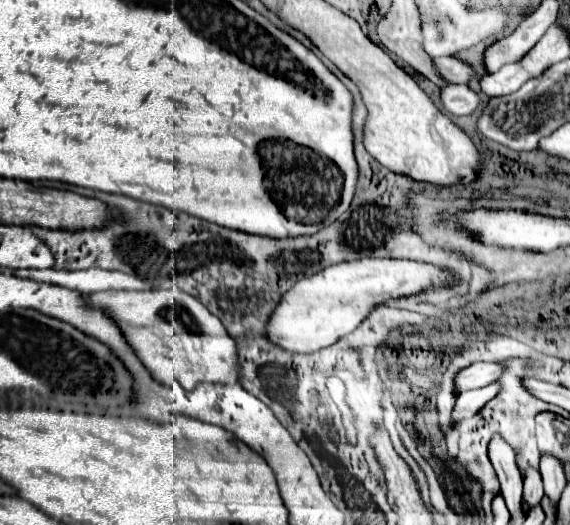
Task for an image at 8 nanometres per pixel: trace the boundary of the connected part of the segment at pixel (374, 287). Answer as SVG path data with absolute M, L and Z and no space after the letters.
M357 259L357 261L347 261L347 263L337 263L331 267L325 267L317 275L311 275L307 279L297 281L281 299L277 309L273 311L269 323L267 323L267 339L273 341L275 345L293 351L293 353L313 353L319 351L327 345L333 345L337 339L349 335L355 331L363 319L373 311L373 307L385 303L387 299L399 299L407 295L419 295L435 287L453 287L457 283L457 277L431 263L419 263L411 259Z

